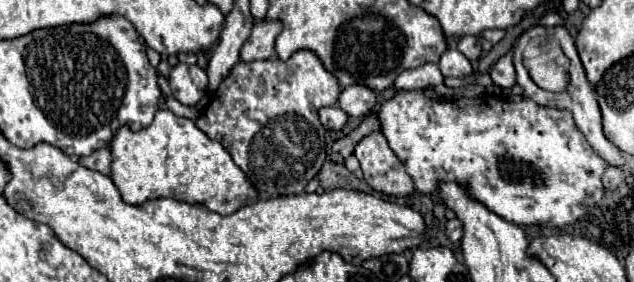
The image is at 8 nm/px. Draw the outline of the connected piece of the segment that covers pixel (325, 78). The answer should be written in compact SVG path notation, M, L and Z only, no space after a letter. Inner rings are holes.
M298 50L286 62L280 58L258 60L258 62L238 62L230 74L218 86L214 100L206 108L202 116L198 116L196 124L210 138L220 140L224 148L232 154L236 164L250 176L252 184L264 198L276 198L284 194L302 194L306 184L320 172L322 162L326 158L324 134L326 128L318 120L320 106L334 106L340 96L338 78L328 72L322 60L312 50ZM270 122L296 122L296 140L286 132L278 132L274 138L264 138L262 128Z

